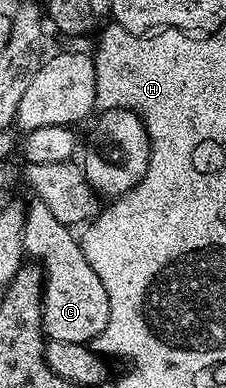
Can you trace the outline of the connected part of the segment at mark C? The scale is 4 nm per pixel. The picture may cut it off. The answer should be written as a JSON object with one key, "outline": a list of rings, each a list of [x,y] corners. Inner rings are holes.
{"outline":[[[33,202],[27,205],[24,214],[24,250],[33,261],[38,262],[44,277],[44,309],[42,322],[44,334],[48,340],[58,342],[78,342],[91,345],[106,330],[106,322],[110,322],[110,298],[104,285],[104,280],[94,274],[94,266],[86,262],[86,254],[82,254],[80,241],[74,235],[73,229],[67,224],[58,222],[50,210],[42,203]]]}

